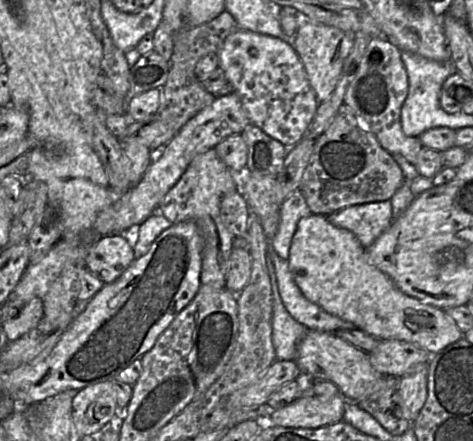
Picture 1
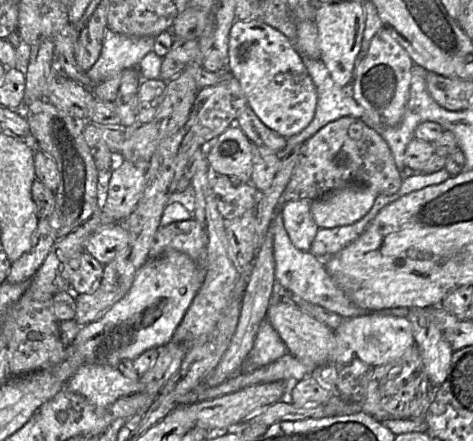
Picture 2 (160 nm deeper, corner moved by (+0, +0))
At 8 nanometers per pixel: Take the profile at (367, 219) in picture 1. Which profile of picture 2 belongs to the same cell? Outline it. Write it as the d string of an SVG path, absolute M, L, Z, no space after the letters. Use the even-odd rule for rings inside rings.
M399 194L378 195L373 206L360 220L347 226L319 229L309 250L314 256L326 259L356 240L382 208L396 201Z

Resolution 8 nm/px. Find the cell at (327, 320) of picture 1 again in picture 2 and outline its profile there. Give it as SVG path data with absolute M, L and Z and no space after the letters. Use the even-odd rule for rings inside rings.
M281 212L275 214L275 220L271 224L271 232L273 235L273 257L275 263L274 276L278 290L283 294L299 297L306 302L319 305L344 319L363 316L369 313L398 317L408 316L409 309L407 308L392 308L369 312L356 306L329 276L322 259L314 256L309 251L300 251L292 244L284 228Z

